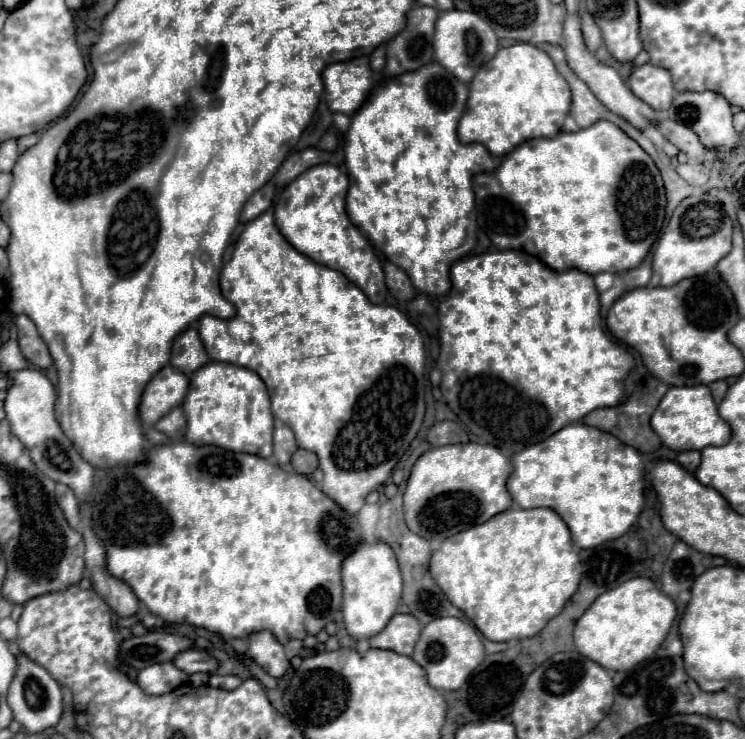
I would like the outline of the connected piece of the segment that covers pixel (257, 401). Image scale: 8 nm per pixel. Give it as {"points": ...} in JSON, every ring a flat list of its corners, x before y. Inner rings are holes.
{"points":[[206,363,190,377,190,391,184,399,186,441,192,445,216,445,226,451,242,451,258,457,272,455,274,417,264,381,246,367,230,363]]}

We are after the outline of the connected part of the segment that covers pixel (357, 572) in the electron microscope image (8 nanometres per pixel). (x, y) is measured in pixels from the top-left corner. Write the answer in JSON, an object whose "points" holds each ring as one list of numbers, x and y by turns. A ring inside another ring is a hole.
{"points":[[362,543,342,563,342,583,344,583,342,615,348,635,356,641,378,635,396,613,402,595,402,575,394,551,386,543,374,545]]}

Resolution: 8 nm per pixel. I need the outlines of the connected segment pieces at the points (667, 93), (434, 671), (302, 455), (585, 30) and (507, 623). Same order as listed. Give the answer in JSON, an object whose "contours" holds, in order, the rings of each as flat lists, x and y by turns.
{"contours":[[[646,63,634,69,628,77,628,87,632,93,648,103,654,111,666,111,674,99,674,85,670,73,662,67]],[[440,617,436,621,430,621,422,629,412,659,416,659,416,663,420,663,426,669,432,687,440,691,454,691,464,685,468,675,484,661,484,655,486,653,478,637,478,631,470,623,458,617]],[[298,449,292,459,290,459,290,465,294,467,296,473,302,473,302,475,310,475,316,467,318,467,318,459,316,455,312,455,310,451,304,451,304,449]],[[582,13,582,35,584,35,584,41,586,41,586,47,590,51,596,51,602,43,602,33,598,29,598,25,594,23,592,15,590,13]],[[508,509,494,515,490,521,470,527,446,539,438,551,432,553,430,573,436,585,444,591,452,605,472,615,478,631,490,641,510,641,534,637,552,617,556,617,566,601,576,593,582,563,570,539,568,525,552,509]]]}

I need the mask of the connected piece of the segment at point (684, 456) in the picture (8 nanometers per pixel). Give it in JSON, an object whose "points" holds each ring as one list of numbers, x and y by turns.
{"points":[[682,451,682,453,678,453,676,463,682,465,686,471,694,473,700,465,700,451]]}

